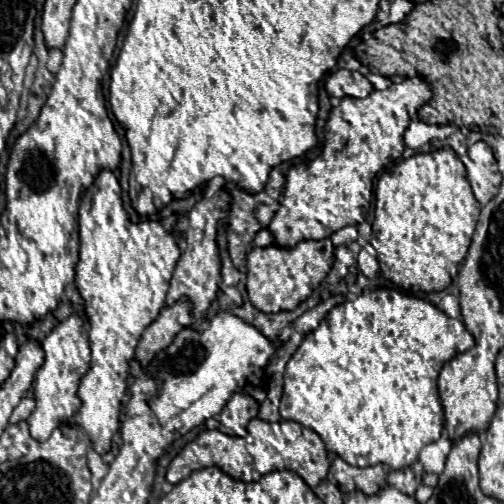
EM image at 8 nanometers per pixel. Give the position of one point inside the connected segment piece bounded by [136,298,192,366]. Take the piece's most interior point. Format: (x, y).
(159, 334)

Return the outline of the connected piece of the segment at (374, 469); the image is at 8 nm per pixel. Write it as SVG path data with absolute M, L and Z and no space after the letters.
M330 454L330 462L332 464L328 470L328 480L332 484L338 484L342 494L352 492L354 488L360 488L364 494L374 494L382 486L386 486L386 472L382 464L358 468L358 466L350 466L336 454Z

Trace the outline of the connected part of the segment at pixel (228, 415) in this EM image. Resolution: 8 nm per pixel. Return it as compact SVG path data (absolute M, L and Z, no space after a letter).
M232 394L220 412L220 424L236 436L246 436L246 424L258 416L258 402L248 394Z

